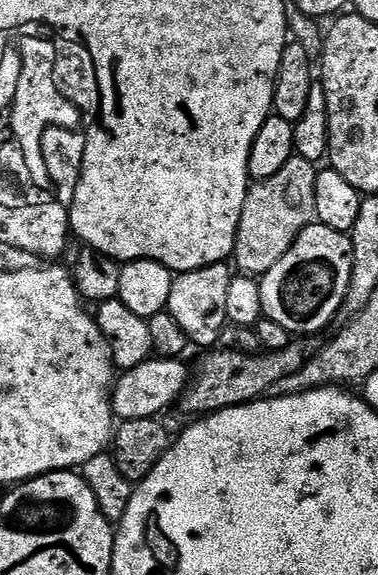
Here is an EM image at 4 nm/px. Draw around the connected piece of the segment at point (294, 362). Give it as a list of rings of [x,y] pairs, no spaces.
[[[292,339],[288,346],[272,352],[261,351],[254,354],[240,353],[238,350],[213,348],[194,369],[188,388],[180,395],[179,408],[192,415],[207,415],[220,409],[244,405],[247,401],[263,398],[272,390],[274,383],[286,375],[294,375],[318,352],[318,345],[312,339]]]

